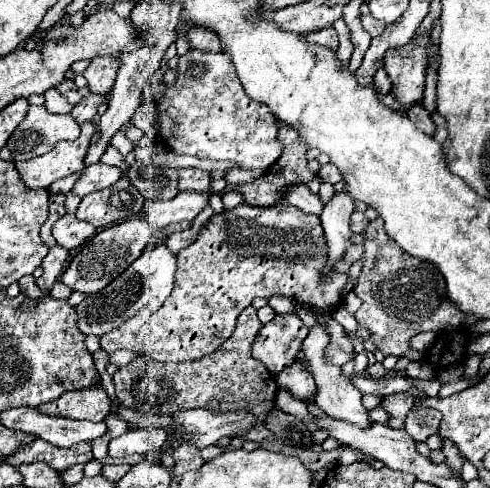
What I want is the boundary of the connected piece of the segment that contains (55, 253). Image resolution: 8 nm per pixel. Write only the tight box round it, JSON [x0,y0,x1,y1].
[35,245,69,291]

